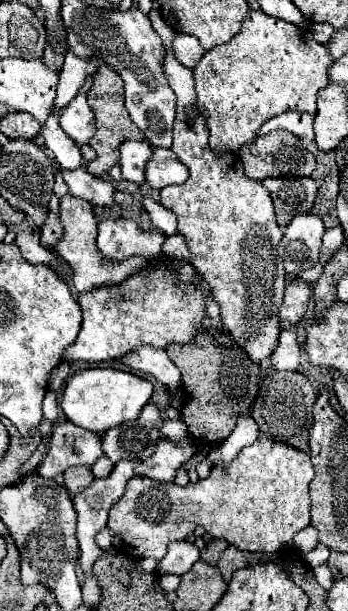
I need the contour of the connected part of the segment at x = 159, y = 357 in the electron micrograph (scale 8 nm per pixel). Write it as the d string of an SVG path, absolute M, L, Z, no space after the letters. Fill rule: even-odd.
M141 347L139 351L129 353L127 357L121 357L119 361L125 363L127 367L131 367L133 371L143 371L147 375L153 375L157 381L167 385L167 389L173 395L173 407L183 409L183 405L187 401L187 393L181 383L181 373L175 367L175 363L167 357L165 351Z

